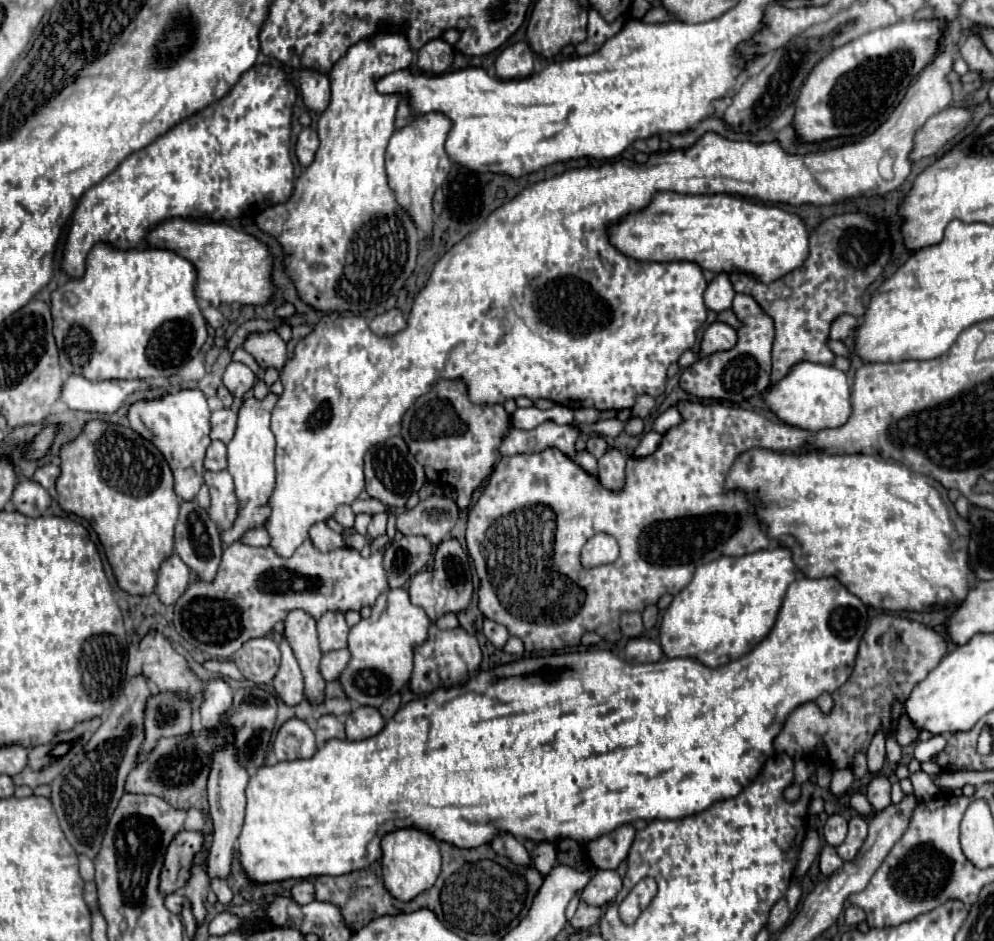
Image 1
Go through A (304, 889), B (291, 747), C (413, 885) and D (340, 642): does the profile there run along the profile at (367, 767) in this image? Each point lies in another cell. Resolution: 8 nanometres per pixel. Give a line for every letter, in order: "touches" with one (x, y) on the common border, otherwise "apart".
A: touches (304, 878)
B: touches (297, 758)
C: touches (405, 828)
D: apart

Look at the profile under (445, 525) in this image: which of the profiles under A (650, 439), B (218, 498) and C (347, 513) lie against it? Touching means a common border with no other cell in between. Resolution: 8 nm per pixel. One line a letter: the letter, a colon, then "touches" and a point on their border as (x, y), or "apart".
A: apart
B: apart
C: apart

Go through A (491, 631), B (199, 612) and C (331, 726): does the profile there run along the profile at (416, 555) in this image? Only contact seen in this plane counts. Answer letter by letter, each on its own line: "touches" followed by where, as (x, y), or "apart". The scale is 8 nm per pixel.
A: apart
B: touches (384, 571)
C: apart

